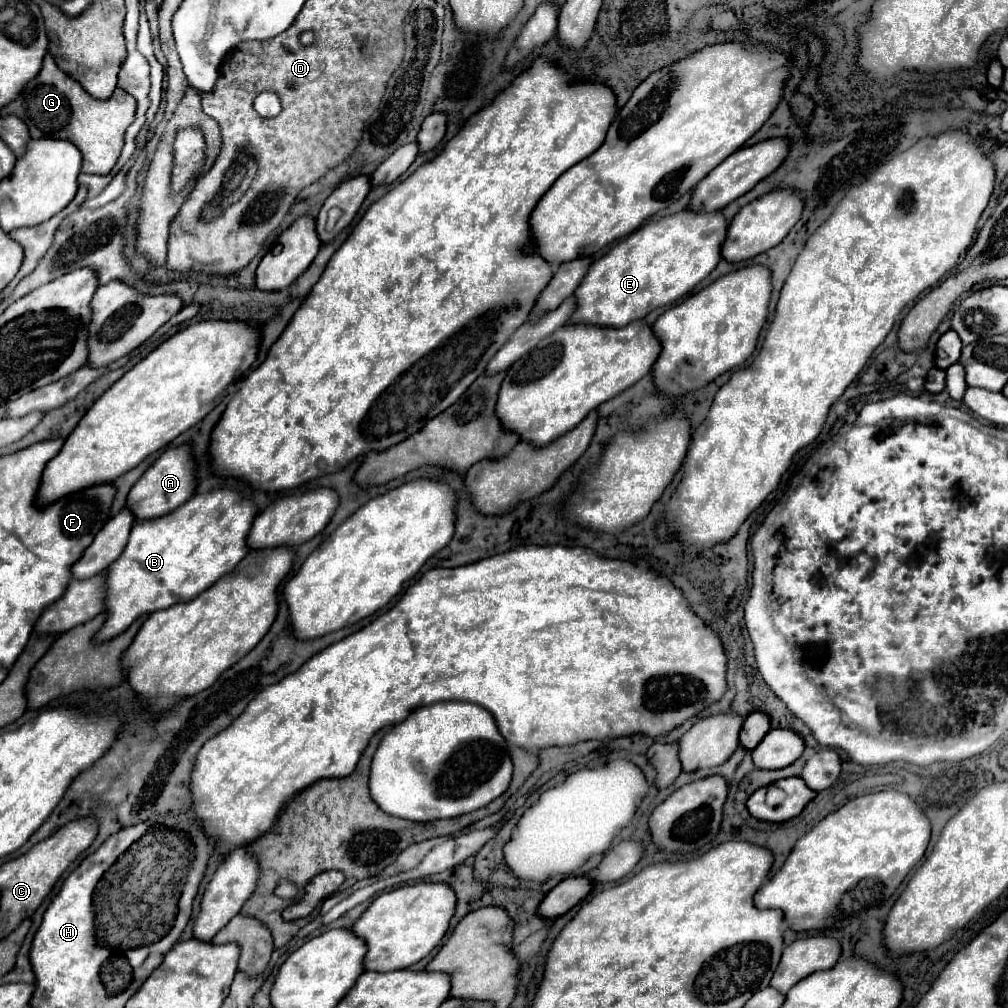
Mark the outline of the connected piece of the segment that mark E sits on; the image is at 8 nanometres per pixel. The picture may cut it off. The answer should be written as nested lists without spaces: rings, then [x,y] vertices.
[[[687,208],[687,210],[681,210],[673,216],[643,224],[633,234],[613,242],[611,248],[603,256],[597,256],[593,260],[587,276],[583,278],[579,288],[575,290],[577,310],[571,316],[569,324],[585,322],[585,324],[603,324],[603,326],[621,328],[623,324],[645,318],[655,308],[667,306],[667,304],[683,298],[705,276],[709,276],[709,272],[721,260],[721,246],[727,238],[727,230],[729,230],[729,224],[727,224],[721,210],[703,214],[703,212],[695,212],[695,210]]]

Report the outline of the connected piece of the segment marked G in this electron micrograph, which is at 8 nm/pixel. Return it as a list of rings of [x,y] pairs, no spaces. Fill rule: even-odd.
[[[47,54],[41,72],[31,80],[31,84],[27,84],[27,90],[23,90],[23,94],[15,102],[1,110],[1,116],[13,114],[21,118],[29,126],[33,140],[69,140],[83,154],[83,172],[105,176],[113,170],[121,156],[125,132],[135,120],[135,110],[135,98],[121,88],[117,88],[107,100],[95,100],[81,88],[79,82],[59,70],[53,56]]]

